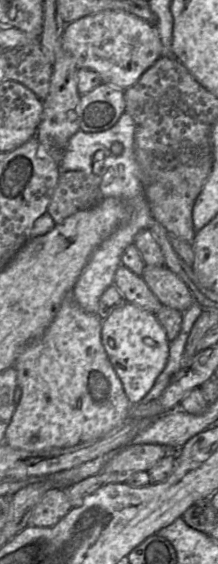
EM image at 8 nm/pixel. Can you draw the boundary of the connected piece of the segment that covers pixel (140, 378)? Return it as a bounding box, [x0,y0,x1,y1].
[101,303,169,405]

